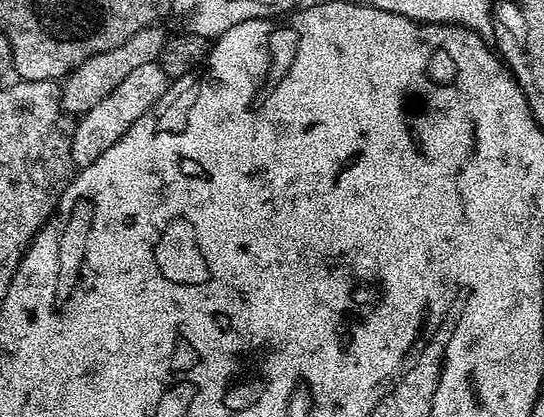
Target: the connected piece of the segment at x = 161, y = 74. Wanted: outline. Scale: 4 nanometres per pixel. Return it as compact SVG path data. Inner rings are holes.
M158 63L138 66L128 78L123 78L123 82L119 82L119 86L115 86L115 90L111 90L111 94L99 102L99 106L91 106L91 110L84 112L74 123L71 138L74 165L78 169L91 166L91 162L95 162L103 150L115 146L115 142L119 142L119 138L123 138L123 134L127 134L127 130L131 130L131 126L135 126L135 122L139 122L139 118L143 118L143 114L147 114L147 110L151 110L159 98L163 98L170 86L171 78Z

